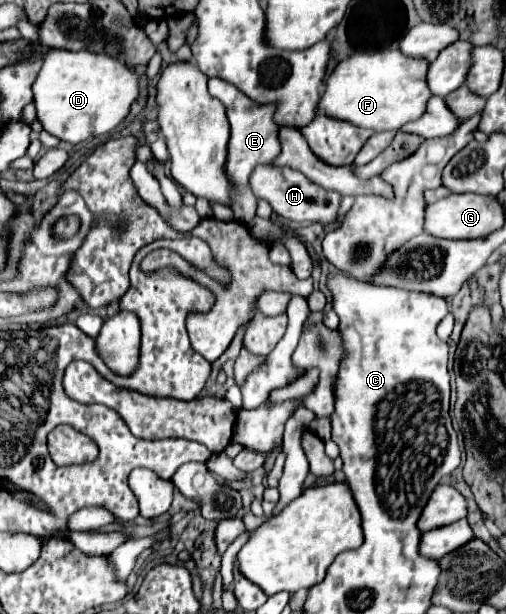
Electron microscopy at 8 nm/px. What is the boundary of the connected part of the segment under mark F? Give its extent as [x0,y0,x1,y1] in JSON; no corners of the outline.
[318,48,432,132]

